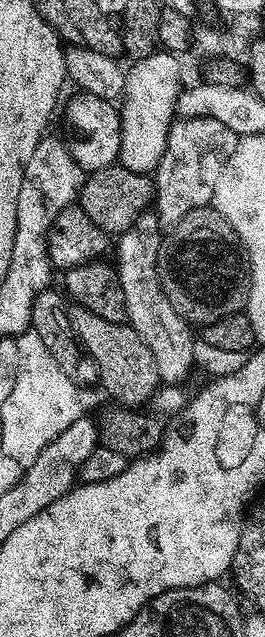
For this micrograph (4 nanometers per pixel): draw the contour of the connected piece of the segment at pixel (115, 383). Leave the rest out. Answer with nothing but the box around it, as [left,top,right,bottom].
[67,305,158,409]

